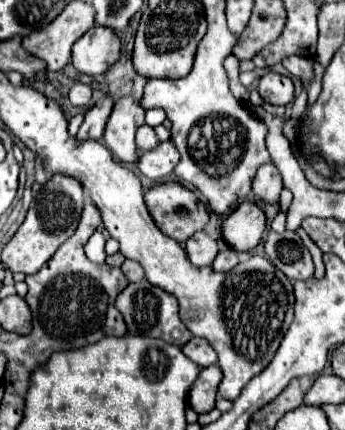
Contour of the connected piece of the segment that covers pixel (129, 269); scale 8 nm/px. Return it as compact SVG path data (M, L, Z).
M124 260L122 272L126 274L126 278L130 282L136 282L136 280L142 280L144 278L144 268L140 268L140 264L136 260Z

